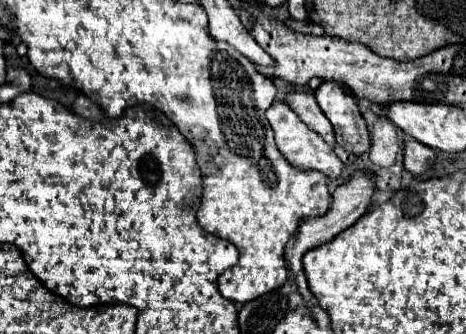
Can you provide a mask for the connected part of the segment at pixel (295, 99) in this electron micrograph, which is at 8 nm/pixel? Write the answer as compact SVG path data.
M288 92L282 98L296 114L298 118L314 132L318 132L328 144L334 146L334 132L332 132L332 124L328 122L328 118L322 114L314 94L310 92Z

